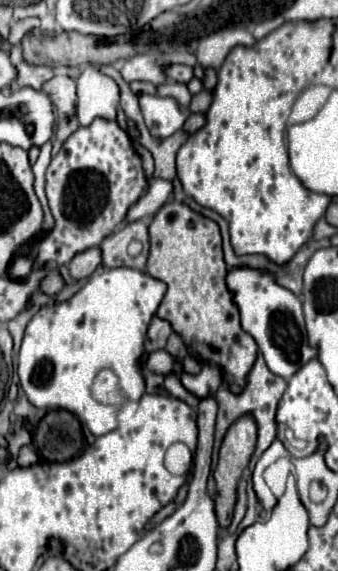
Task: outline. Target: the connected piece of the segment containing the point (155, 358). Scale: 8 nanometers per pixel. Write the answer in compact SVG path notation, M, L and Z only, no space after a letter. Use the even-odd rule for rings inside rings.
M163 350L163 352L155 352L149 354L147 358L147 368L151 372L157 372L157 374L167 374L169 368L171 368L171 358L169 354Z

